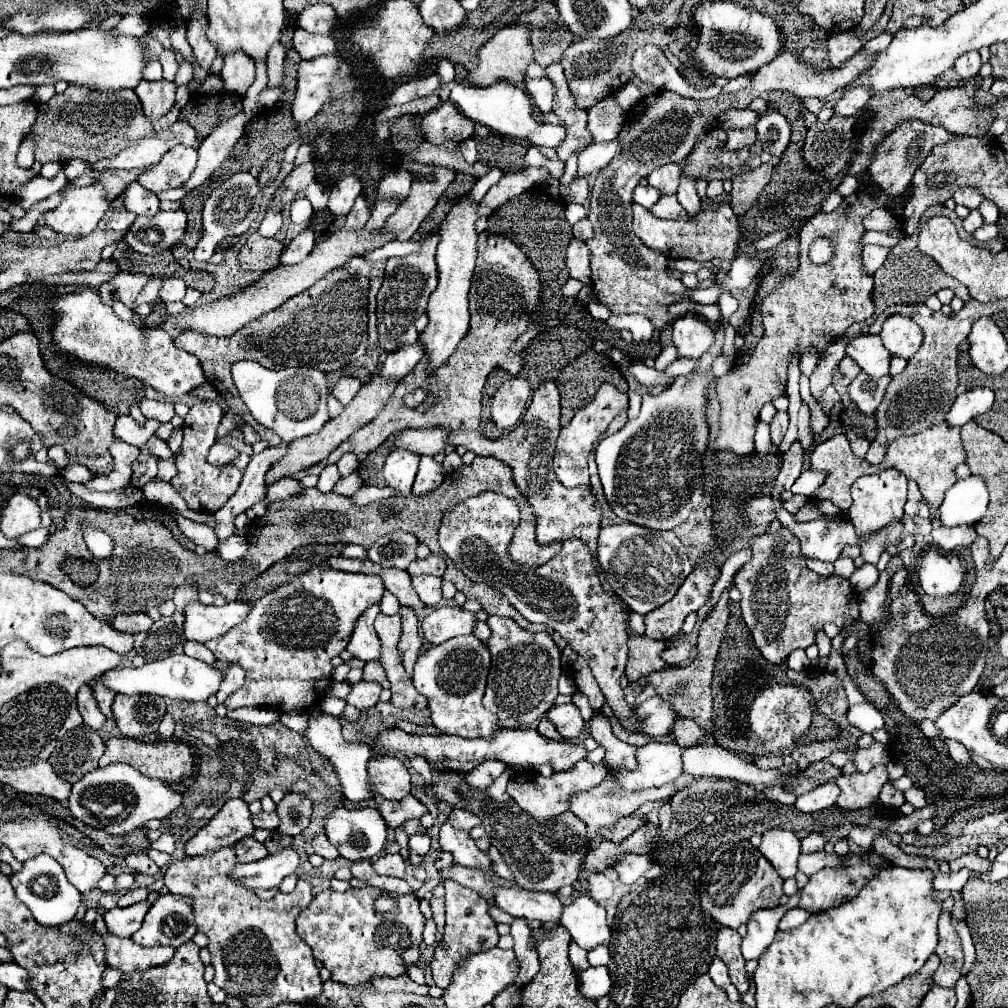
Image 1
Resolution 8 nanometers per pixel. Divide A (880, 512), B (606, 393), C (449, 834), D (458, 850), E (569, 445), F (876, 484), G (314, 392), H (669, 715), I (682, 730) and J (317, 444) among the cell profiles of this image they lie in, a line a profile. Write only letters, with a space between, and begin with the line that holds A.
A F
B E
C D
G
H
I
J

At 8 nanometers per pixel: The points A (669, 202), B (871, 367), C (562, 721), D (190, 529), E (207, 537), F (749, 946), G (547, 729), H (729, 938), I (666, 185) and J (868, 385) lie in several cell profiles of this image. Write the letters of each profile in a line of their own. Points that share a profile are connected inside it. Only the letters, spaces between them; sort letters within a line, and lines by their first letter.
A
B
C
D E
F
G
H
I
J

